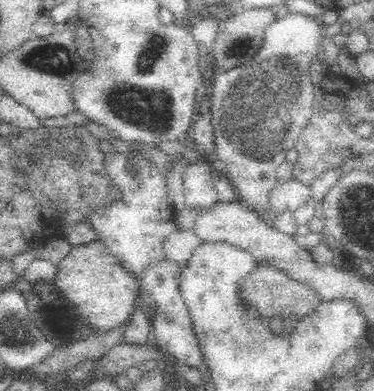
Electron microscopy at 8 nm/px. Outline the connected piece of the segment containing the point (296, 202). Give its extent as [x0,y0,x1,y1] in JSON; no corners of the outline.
[270,179,320,217]

